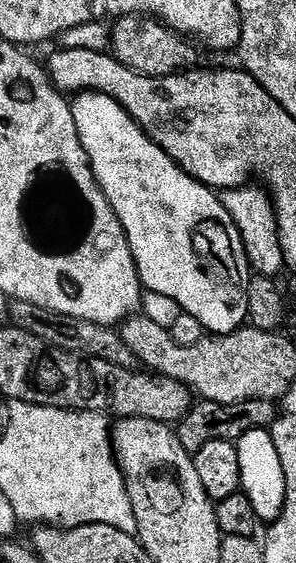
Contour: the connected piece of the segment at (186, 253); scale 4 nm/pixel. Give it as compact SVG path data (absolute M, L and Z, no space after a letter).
M81 93L71 101L71 110L73 111L73 123L77 123L77 135L81 139L81 147L85 147L87 158L91 164L91 170L95 176L95 182L99 184L99 190L107 197L107 202L113 207L125 235L129 239L129 247L133 251L133 259L137 263L139 272L139 282L143 284L144 290L148 293L165 295L169 299L174 299L180 305L184 313L193 315L193 319L201 319L204 330L208 334L218 335L220 333L235 333L248 324L249 318L249 283L253 276L251 262L247 260L247 252L243 246L243 240L239 234L237 223L233 223L233 215L225 211L220 194L216 190L210 189L207 185L202 185L197 179L193 179L185 170L179 168L179 164L172 159L166 151L147 134L142 127L134 121L109 95L100 93Z

